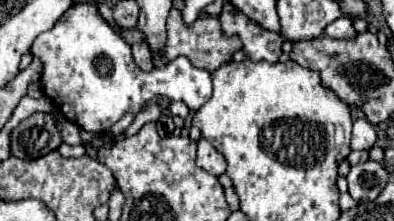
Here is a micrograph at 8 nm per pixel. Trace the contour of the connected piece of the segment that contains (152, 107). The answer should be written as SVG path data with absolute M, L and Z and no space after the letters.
M151 102L145 110L141 110L141 112L135 116L131 128L129 128L123 136L117 136L115 140L121 140L121 138L125 138L125 136L133 136L137 130L141 130L141 126L143 126L145 122L153 122L153 120L157 122L161 116L163 116L163 106L157 104L157 102Z

